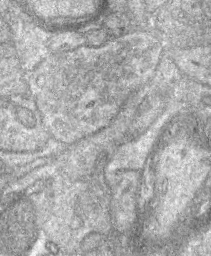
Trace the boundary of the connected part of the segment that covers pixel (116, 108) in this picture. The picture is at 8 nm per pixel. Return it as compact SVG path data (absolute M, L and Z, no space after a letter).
M134 29L132 32L118 38L109 38L107 42L100 47L90 47L87 45L83 45L76 48L75 50L50 54L47 58L40 62L33 71L27 73L28 88L35 99L37 108L42 117L42 123L44 128L48 131L52 138L66 145L72 145L77 141L83 139L84 137L92 135L107 127L116 117L127 98L153 77L164 50L165 44L163 41L160 41L146 31Z

